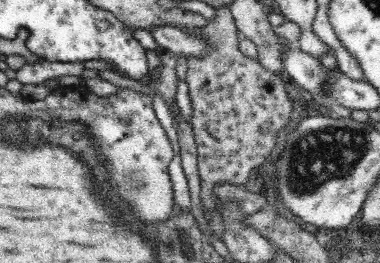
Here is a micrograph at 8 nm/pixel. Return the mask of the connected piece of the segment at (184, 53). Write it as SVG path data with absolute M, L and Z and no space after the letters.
M172 25L153 26L149 32L157 46L167 48L180 58L201 55L207 51L201 38L194 38Z

